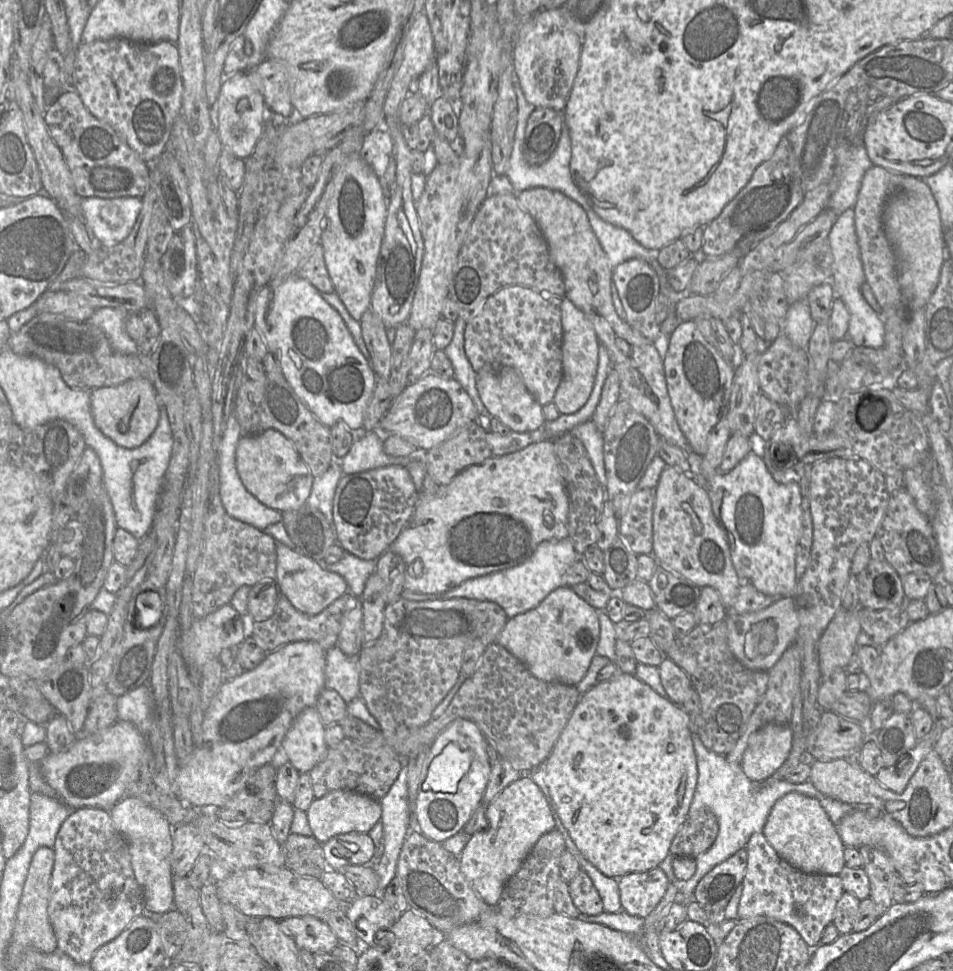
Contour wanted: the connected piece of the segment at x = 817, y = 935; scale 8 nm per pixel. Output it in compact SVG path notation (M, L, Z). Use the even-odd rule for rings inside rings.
M762 833L751 835L746 850L747 867L741 882L742 894L738 905L738 920L757 916L773 918L793 927L810 948L816 948L821 944L820 939L825 927L832 923L836 904L844 892L839 875L808 874L797 870L777 854Z

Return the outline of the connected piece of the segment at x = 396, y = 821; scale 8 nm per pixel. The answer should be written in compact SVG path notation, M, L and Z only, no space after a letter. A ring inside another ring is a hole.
M407 766L401 767L397 779L387 794L380 800L380 804L382 808L381 821L373 826L368 835L373 840L375 848L377 848L381 844L383 825L384 851L379 863L374 866L378 875L378 889L379 892L382 892L396 877L397 862L408 833L411 830L418 830L414 819L412 820L411 806L408 801Z

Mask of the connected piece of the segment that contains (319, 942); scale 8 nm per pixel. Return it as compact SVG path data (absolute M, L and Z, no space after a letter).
M287 917L278 921L280 928L293 938L298 950L307 950L311 954L330 953L338 945L335 933L316 917Z

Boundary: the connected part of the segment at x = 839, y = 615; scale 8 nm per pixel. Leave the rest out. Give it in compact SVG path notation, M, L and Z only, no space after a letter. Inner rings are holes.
M839 608L818 642L817 653L822 677L829 676L834 669L846 670L850 658L858 648L857 637L861 631L858 610Z

